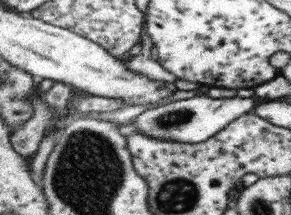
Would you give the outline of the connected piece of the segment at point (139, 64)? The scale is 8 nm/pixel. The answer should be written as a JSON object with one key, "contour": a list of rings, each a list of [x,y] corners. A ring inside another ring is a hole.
{"contour":[[[148,34],[141,36],[141,49],[139,53],[130,58],[124,58],[125,66],[129,71],[134,73],[139,73],[148,79],[153,79],[154,81],[166,81],[173,83],[176,81],[176,77],[172,75],[169,71],[166,71],[160,64],[152,59],[150,55],[150,49],[153,48],[152,42]]]}

